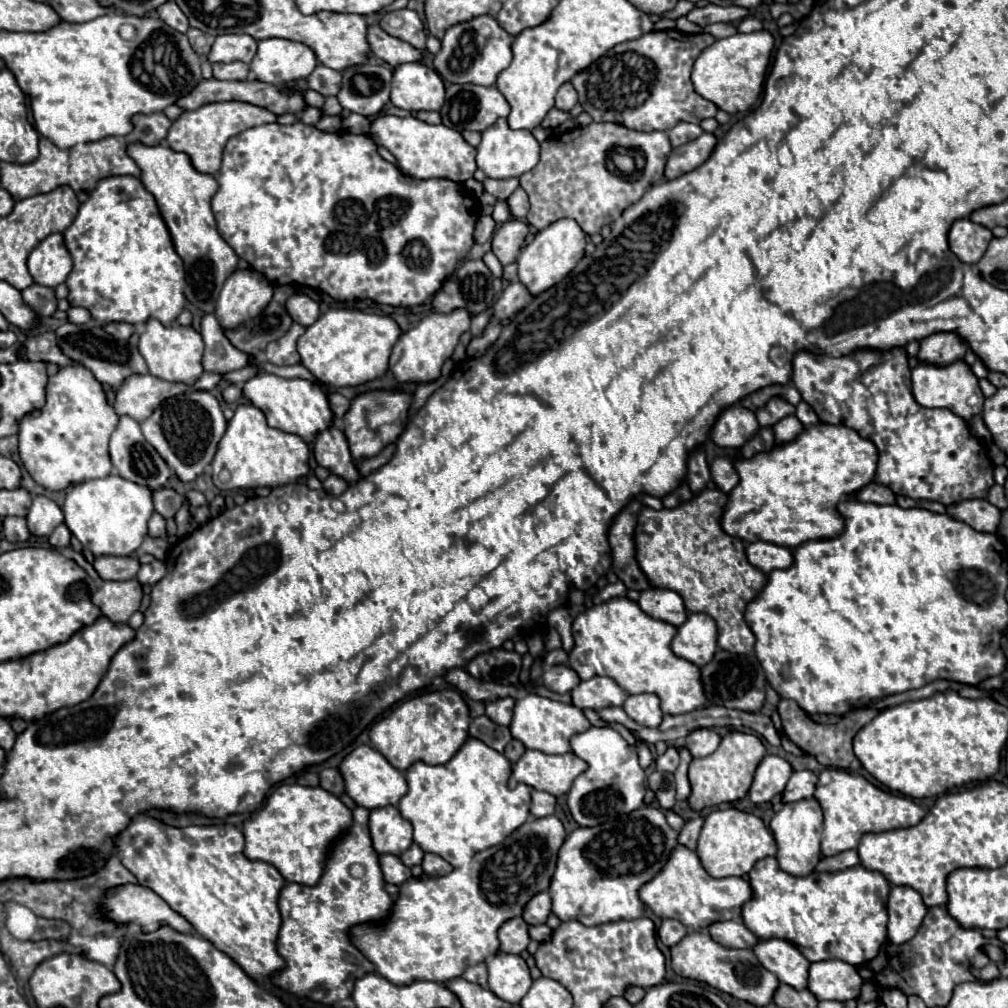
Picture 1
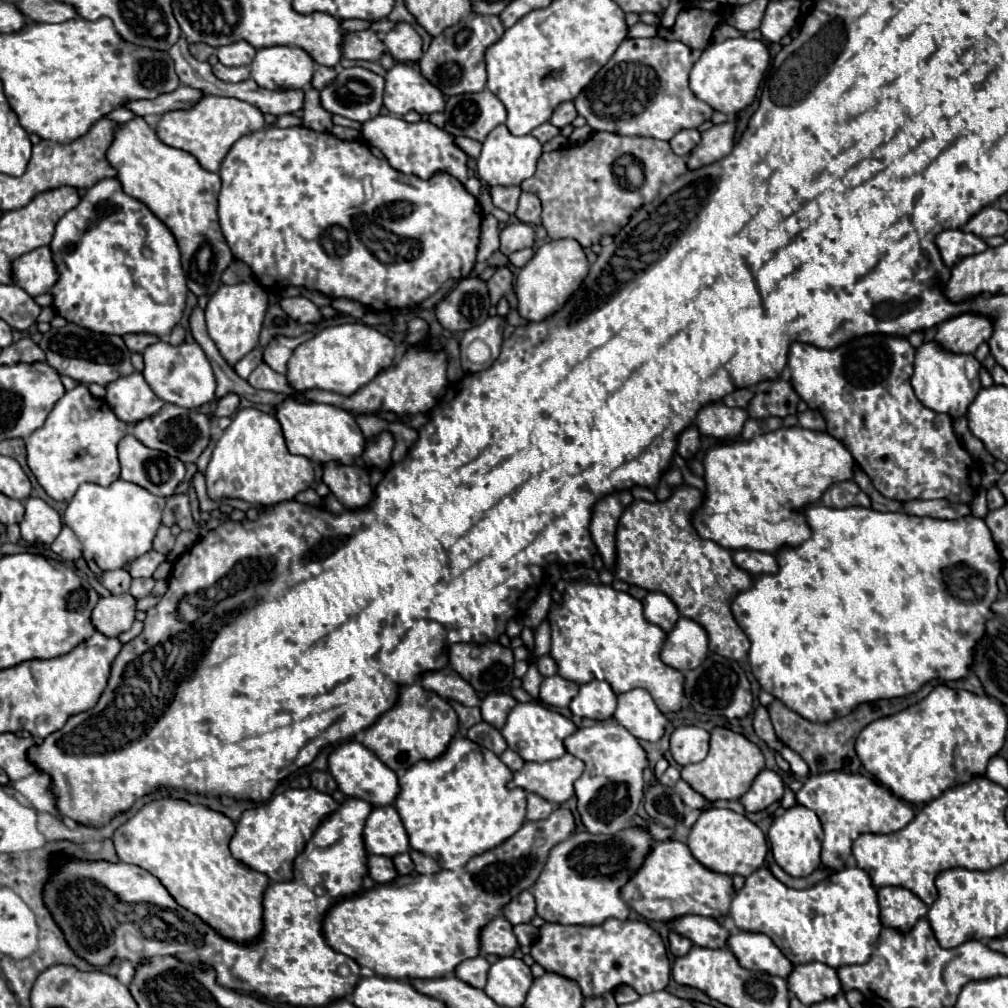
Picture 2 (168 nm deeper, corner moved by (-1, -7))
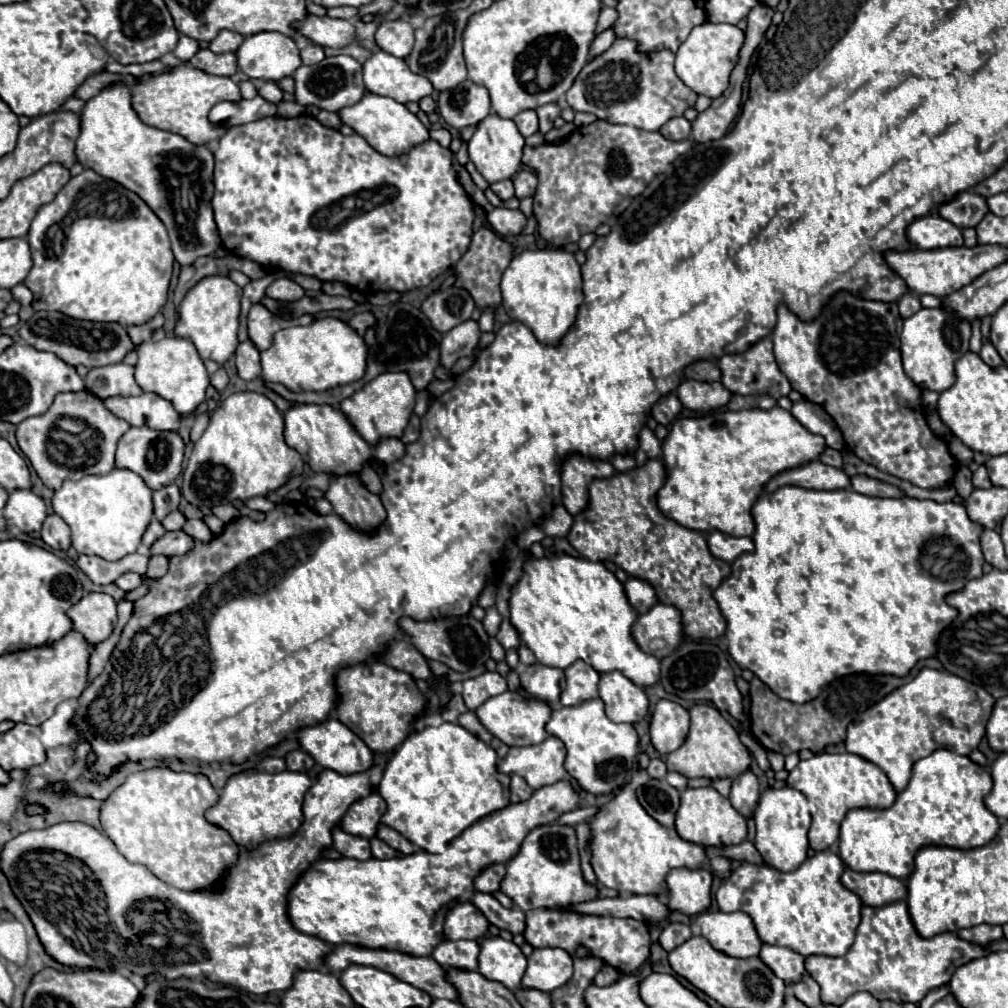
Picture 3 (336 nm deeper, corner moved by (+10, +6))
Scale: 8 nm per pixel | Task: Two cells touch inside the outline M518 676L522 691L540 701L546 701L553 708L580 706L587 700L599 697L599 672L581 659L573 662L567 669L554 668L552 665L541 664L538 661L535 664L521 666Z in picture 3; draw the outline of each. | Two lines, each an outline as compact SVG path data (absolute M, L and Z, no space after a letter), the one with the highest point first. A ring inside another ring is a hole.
M576 660L564 669L566 686L560 694L560 707L580 706L599 697L599 672L583 660Z
M535 664L521 666L518 670L522 691L540 701L546 701L551 707L560 707L560 694L566 686L564 669L552 665Z

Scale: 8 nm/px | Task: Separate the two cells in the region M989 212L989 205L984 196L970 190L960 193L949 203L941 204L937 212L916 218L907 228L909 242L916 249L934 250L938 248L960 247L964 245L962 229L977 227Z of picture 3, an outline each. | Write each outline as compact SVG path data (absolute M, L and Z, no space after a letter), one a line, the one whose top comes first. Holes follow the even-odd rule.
M972 190L960 193L949 203L941 204L941 207L937 209L937 213L942 218L961 229L977 227L988 212L989 205L986 198Z
M934 212L923 218L916 218L907 228L909 242L916 249L960 247L964 245L962 229Z

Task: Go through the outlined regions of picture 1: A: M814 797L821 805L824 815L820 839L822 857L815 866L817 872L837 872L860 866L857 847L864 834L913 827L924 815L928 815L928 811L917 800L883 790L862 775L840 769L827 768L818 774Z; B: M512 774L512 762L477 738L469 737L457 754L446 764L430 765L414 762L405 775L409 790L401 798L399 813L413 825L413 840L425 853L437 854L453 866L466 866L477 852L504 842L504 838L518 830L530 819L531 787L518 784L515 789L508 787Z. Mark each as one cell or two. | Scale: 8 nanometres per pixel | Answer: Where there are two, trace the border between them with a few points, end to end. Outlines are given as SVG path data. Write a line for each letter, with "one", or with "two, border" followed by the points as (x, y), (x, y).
A: two, border (856, 849), (846, 849), (834, 855), (822, 857)
B: one

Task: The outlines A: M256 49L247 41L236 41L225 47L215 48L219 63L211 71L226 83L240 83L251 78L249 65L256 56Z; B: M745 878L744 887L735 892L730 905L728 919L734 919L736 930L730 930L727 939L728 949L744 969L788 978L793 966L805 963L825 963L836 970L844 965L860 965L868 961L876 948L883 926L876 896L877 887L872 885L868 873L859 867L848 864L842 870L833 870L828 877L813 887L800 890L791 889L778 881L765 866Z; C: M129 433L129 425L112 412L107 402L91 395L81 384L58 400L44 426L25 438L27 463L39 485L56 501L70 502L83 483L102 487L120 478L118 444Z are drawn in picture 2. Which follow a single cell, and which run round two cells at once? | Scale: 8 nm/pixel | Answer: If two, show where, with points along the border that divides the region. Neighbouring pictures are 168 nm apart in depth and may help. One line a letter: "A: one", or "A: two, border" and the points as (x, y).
A: two, border (219, 63), (228, 66), (244, 65), (248, 67)
B: two, border (736, 930), (763, 932), (792, 966)
C: one

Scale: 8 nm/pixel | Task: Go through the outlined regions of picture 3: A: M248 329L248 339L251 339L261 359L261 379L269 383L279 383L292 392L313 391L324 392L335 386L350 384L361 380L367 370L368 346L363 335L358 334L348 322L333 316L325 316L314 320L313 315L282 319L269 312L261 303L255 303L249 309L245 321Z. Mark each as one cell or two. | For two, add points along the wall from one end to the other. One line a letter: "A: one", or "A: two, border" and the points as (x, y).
A: two, border (314, 321), (306, 325), (285, 326), (272, 337), (270, 346), (260, 352)

